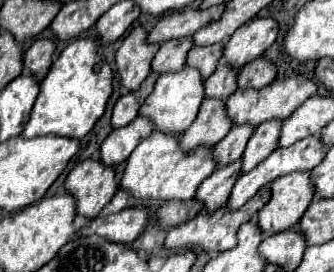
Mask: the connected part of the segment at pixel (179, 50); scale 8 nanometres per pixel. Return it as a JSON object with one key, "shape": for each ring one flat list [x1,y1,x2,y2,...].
{"shape":[[180,38,180,40,168,40,160,46,158,54,152,60,152,72,162,76,168,72,178,72,184,68,186,62,186,52,192,48,190,38]]}

